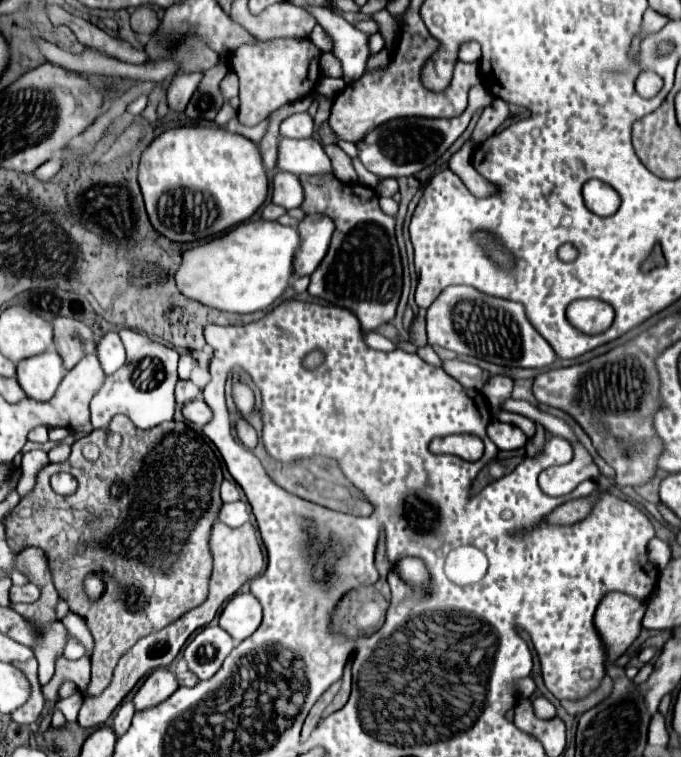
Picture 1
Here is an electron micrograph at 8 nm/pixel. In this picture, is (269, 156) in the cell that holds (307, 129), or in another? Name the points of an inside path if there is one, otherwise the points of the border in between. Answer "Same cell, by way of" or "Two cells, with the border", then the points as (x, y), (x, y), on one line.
Two cells, with the border (280, 139), (279, 130), (280, 125), (282, 124), (282, 121), (284, 119), (287, 119), (289, 116), (292, 116), (296, 113), (308, 112)

